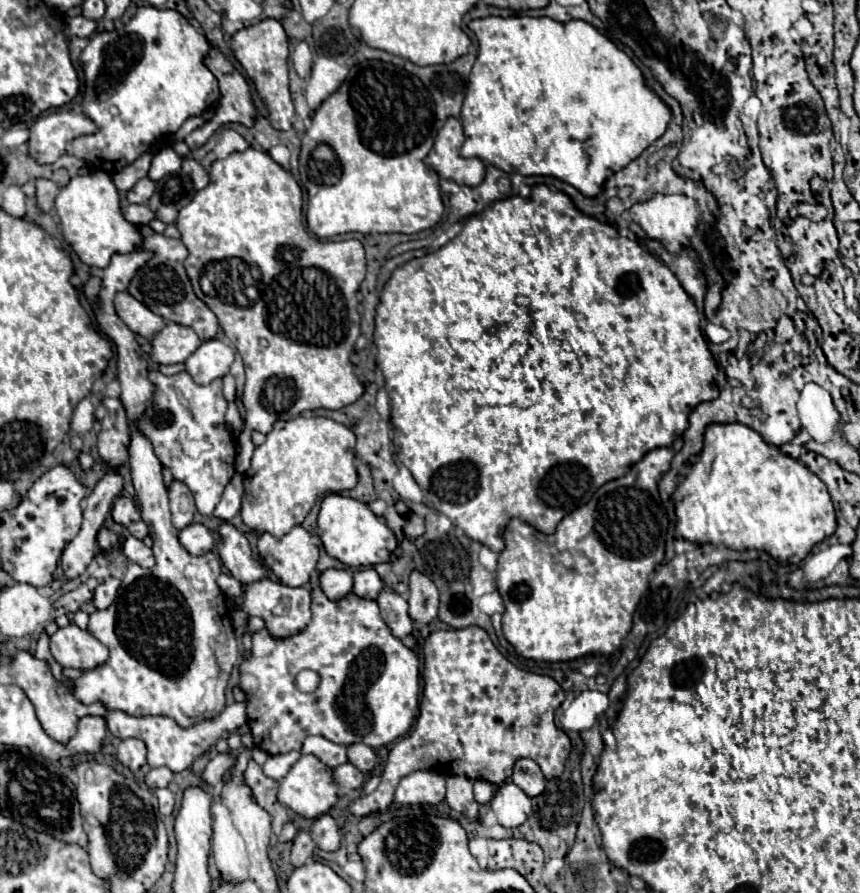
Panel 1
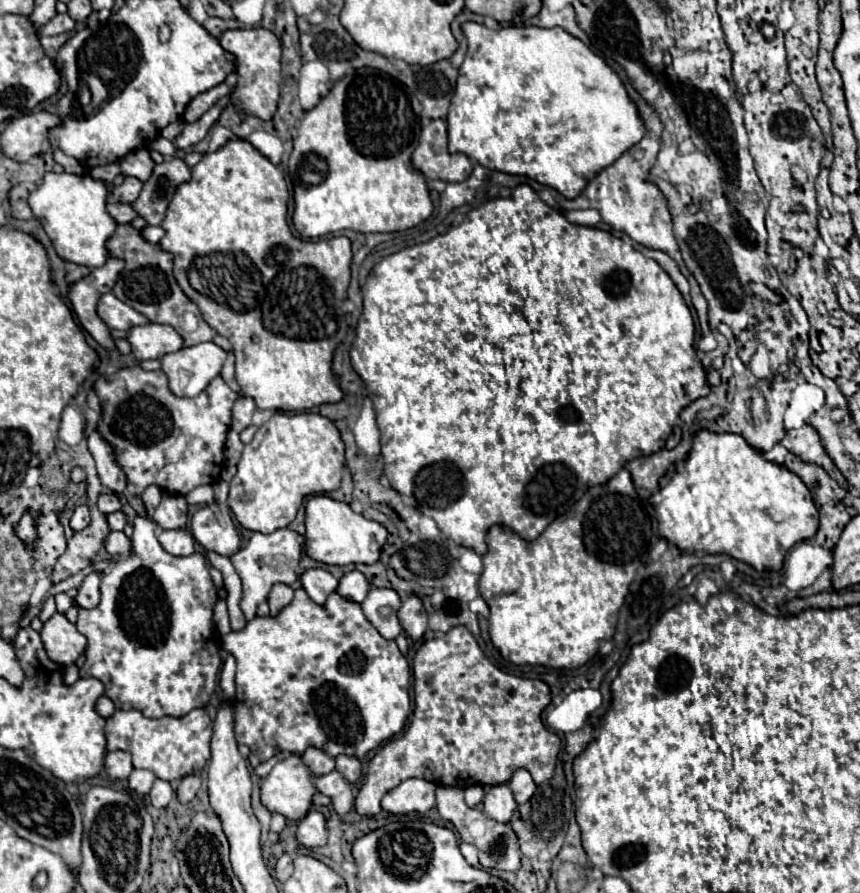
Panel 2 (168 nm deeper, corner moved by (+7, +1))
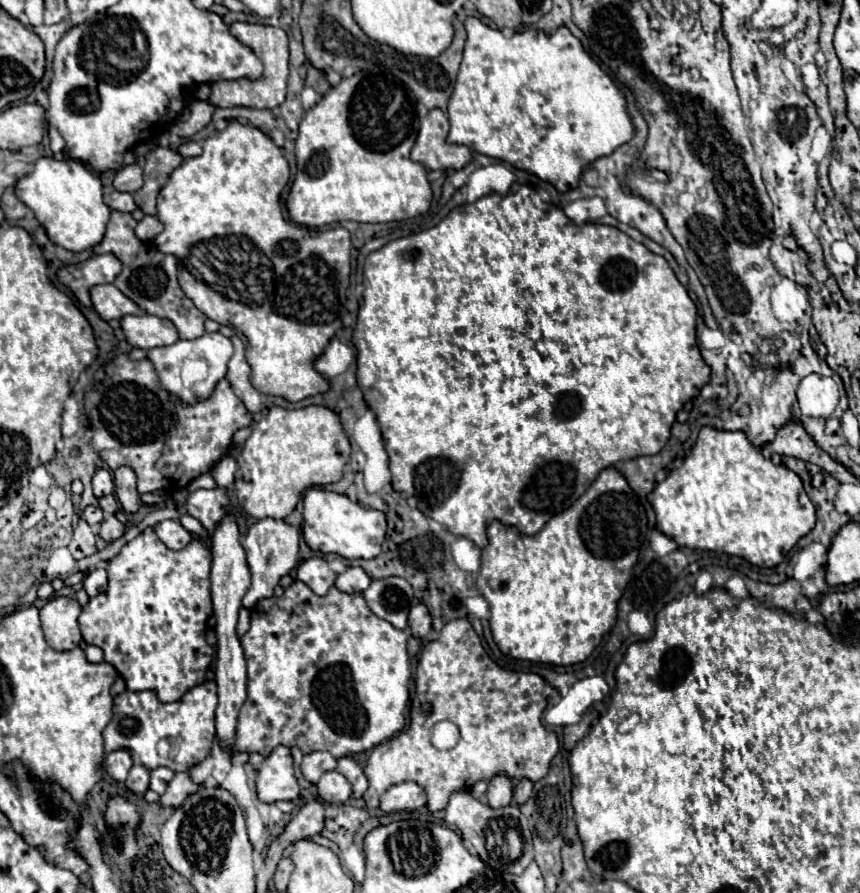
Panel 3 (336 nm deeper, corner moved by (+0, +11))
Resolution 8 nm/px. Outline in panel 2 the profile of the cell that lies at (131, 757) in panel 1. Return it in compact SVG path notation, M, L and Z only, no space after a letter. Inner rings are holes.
M113 751L105 755L105 771L109 775L109 779L113 781L123 781L131 775L133 771L133 763L131 763L131 755L127 751Z

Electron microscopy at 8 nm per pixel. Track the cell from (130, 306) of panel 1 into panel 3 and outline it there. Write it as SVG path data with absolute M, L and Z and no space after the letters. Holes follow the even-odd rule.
M96 285L90 291L92 305L96 313L104 319L122 319L124 315L144 315L146 311L140 309L132 299L128 299L116 285Z

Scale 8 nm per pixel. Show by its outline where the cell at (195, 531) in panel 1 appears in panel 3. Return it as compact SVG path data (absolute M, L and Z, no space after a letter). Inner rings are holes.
M162 521L154 531L168 549L184 549L192 541L192 535L180 525L180 521Z

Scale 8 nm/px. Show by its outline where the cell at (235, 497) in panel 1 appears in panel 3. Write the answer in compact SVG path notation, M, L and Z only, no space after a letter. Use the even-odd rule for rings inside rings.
M204 473L204 475L196 477L186 489L188 489L188 493L192 493L192 491L196 491L196 489L212 489L212 487L216 487L214 477L212 477L210 473Z

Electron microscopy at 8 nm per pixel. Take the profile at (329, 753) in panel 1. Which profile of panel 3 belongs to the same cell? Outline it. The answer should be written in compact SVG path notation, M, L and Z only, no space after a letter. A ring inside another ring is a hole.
M328 751L308 753L308 755L304 755L302 765L300 765L302 775L312 783L318 783L320 775L324 775L326 771L332 771L332 769L336 769L336 759Z

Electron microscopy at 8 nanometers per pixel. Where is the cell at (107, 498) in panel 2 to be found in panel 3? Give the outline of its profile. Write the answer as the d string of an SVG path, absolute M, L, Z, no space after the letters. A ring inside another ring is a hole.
M98 469L94 479L92 479L92 485L94 485L94 495L100 499L104 495L112 495L114 493L114 481L112 481L112 475L110 471L106 469Z

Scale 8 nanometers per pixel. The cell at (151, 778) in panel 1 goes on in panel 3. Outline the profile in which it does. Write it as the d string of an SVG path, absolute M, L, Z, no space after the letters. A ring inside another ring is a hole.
M134 765L126 779L126 787L134 793L144 793L148 785L150 785L150 769L146 769L144 765Z

